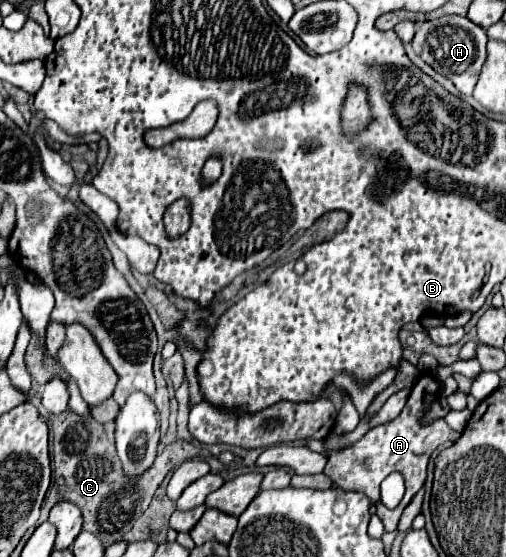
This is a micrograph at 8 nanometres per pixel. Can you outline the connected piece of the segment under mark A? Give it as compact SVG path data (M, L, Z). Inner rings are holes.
M422 373L420 379L416 381L408 401L406 401L406 407L402 409L402 413L394 421L372 427L358 443L346 447L344 455L329 455L327 458L323 473L332 479L332 483L336 487L340 487L344 491L360 491L368 499L372 499L374 505L376 505L376 515L384 523L384 531L396 531L396 525L398 525L398 519L400 519L404 507L410 503L410 499L424 485L426 465L428 465L432 451L438 445L442 445L446 441L456 441L460 437L460 433L450 431L448 425L442 419L422 423L422 413L428 411L428 405L432 405L432 401L438 399L438 393L440 393L440 383L434 379L434 375ZM392 471L400 471L404 475L406 493L404 493L404 499L400 501L400 505L396 509L386 509L380 503L380 483Z

